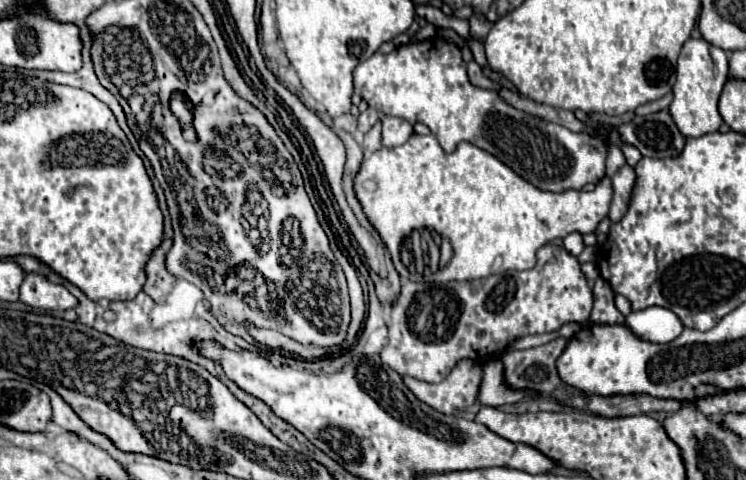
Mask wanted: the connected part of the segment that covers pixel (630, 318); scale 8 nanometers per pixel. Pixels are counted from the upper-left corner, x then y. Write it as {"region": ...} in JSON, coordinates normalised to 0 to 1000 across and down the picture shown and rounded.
{"region":[[[887,638],[847,648],[838,663],[838,673],[855,704],[882,717],[901,713],[917,688],[912,663],[901,646],[893,646]]]}

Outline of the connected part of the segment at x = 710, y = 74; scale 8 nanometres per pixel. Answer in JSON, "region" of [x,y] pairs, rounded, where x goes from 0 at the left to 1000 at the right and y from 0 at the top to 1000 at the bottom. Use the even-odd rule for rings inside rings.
{"region":[[[944,79],[920,83],[909,121],[909,167],[903,175],[903,208],[898,217],[898,238],[909,271],[920,288],[952,279],[965,267],[971,250],[962,233],[962,204],[973,163],[976,163],[976,113],[968,100],[949,92]]]}

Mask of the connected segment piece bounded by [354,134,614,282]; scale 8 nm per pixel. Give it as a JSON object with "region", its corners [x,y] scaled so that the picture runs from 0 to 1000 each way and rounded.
{"region":[[[552,279],[550,292],[531,308],[509,308],[499,317],[483,346],[480,363],[475,367],[475,400],[485,438],[496,467],[504,475],[509,496],[515,500],[528,558],[539,579],[547,579],[547,558],[536,546],[536,508],[558,475],[584,479],[590,492],[601,496],[609,521],[609,533],[587,567],[587,588],[603,583],[638,583],[651,579],[660,571],[670,571],[676,563],[710,563],[718,550],[718,521],[737,500],[756,496],[764,483],[791,488],[799,483],[799,471],[807,454],[815,450],[818,421],[820,421],[820,375],[812,367],[794,400],[772,400],[759,396],[759,404],[737,404],[727,400],[718,388],[710,388],[702,371],[689,363],[678,342],[668,338],[651,313],[619,296],[606,321],[598,321],[584,283],[563,283]]]}

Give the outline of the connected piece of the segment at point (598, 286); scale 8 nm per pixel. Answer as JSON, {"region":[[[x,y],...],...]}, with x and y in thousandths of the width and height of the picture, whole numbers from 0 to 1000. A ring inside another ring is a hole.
{"region":[[[802,579],[796,600],[796,642],[791,654],[791,675],[836,675],[836,658],[823,633],[823,608],[810,579]]]}

